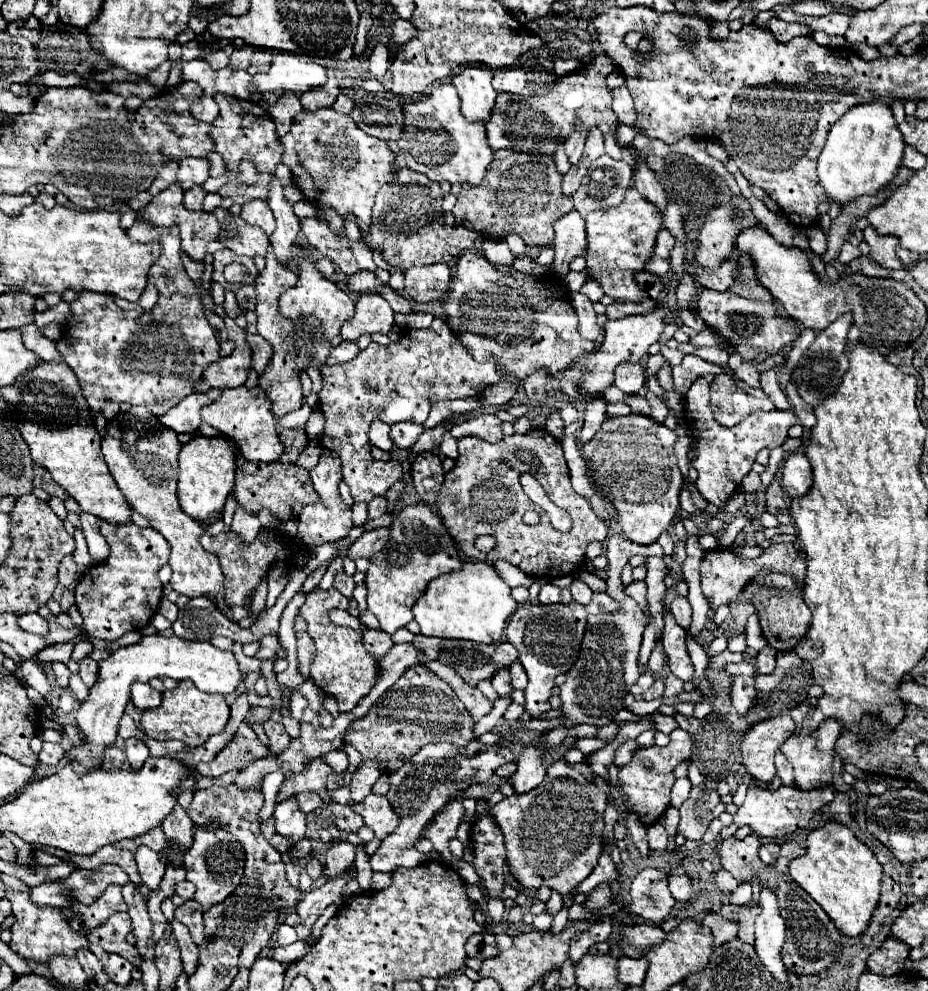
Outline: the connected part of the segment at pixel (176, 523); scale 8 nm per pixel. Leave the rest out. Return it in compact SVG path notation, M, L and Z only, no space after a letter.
M132 406L132 412L120 412L118 426L110 422L102 438L102 454L120 492L130 502L130 506L138 514L142 514L152 524L152 528L158 530L172 546L168 562L172 566L172 588L188 598L208 594L216 598L218 608L224 612L228 610L228 606L222 600L224 574L220 570L218 558L200 546L204 526L188 518L176 498L180 446L182 444L178 440L178 434L174 430L168 430L166 426L160 426L158 416L152 416L142 406Z

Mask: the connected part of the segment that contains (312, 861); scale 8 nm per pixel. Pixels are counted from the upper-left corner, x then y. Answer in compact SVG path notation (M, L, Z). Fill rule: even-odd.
M310 856L308 862L306 862L306 872L310 874L310 878L316 882L320 876L322 876L322 864L316 856Z

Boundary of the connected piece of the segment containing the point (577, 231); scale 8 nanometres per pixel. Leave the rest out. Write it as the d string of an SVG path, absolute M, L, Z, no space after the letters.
M572 210L564 214L556 224L554 224L554 242L552 242L556 256L552 262L552 274L556 278L564 278L570 268L570 260L574 256L584 256L586 250L586 230L584 230L584 218Z

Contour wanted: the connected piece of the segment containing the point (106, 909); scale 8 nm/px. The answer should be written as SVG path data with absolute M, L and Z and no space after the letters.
M112 884L112 886L108 886L108 890L104 890L104 894L96 902L92 902L88 906L82 902L76 902L74 898L68 898L68 908L80 914L84 928L88 928L88 930L96 928L96 926L104 924L114 912L126 912L120 890L122 890L122 886Z

